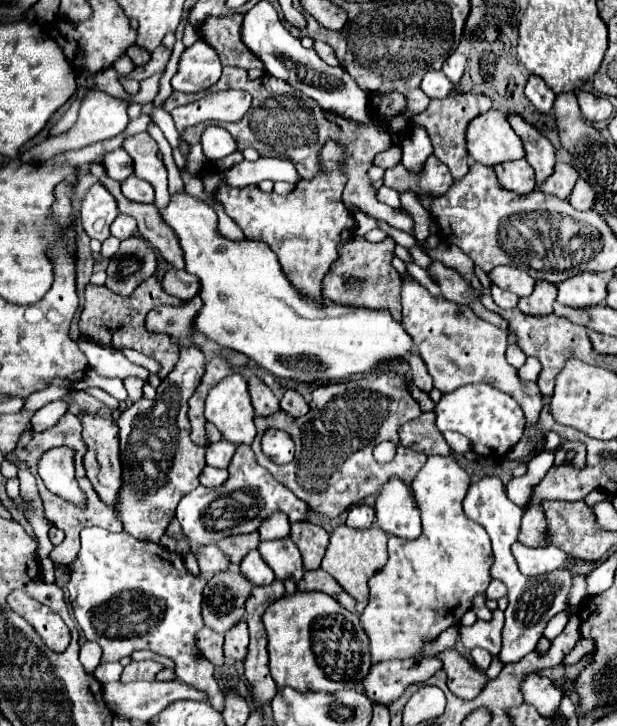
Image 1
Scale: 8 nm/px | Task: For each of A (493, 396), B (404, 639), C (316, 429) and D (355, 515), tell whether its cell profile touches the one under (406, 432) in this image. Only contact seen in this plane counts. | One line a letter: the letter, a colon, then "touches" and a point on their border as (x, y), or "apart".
A: touches (435, 423)
B: touches (439, 454)
C: touches (406, 446)
D: apart

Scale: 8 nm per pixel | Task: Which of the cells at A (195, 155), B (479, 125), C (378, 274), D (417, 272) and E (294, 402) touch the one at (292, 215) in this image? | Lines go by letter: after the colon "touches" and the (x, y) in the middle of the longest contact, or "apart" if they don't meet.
A: touches (202, 168)
B: apart
C: touches (331, 264)
D: apart
E: apart

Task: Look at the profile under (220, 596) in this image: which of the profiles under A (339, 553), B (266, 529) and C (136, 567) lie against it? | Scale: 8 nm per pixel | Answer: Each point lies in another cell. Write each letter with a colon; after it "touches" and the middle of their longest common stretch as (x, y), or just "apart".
A: apart
B: apart
C: touches (201, 604)

